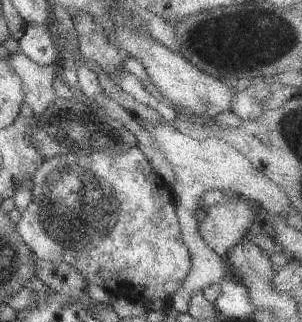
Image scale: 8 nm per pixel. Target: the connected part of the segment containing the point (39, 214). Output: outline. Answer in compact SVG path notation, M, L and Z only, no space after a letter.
M129 147L125 153L119 155L107 155L103 152L89 152L79 154L72 152L67 155L53 156L37 167L37 171L33 173L33 179L30 182L31 203L25 207L25 211L20 212L20 219L16 224L17 233L23 240L23 243L32 251L36 259L43 259L51 263L67 263L73 269L76 269L86 280L87 285L99 285L110 296L123 296L132 302L149 302L153 299L161 299L167 301L172 293L179 289L179 285L185 281L189 267L191 267L191 257L189 251L181 239L179 223L177 215L175 215L174 197L169 184L153 171L151 165L147 162L145 155L135 147Z

